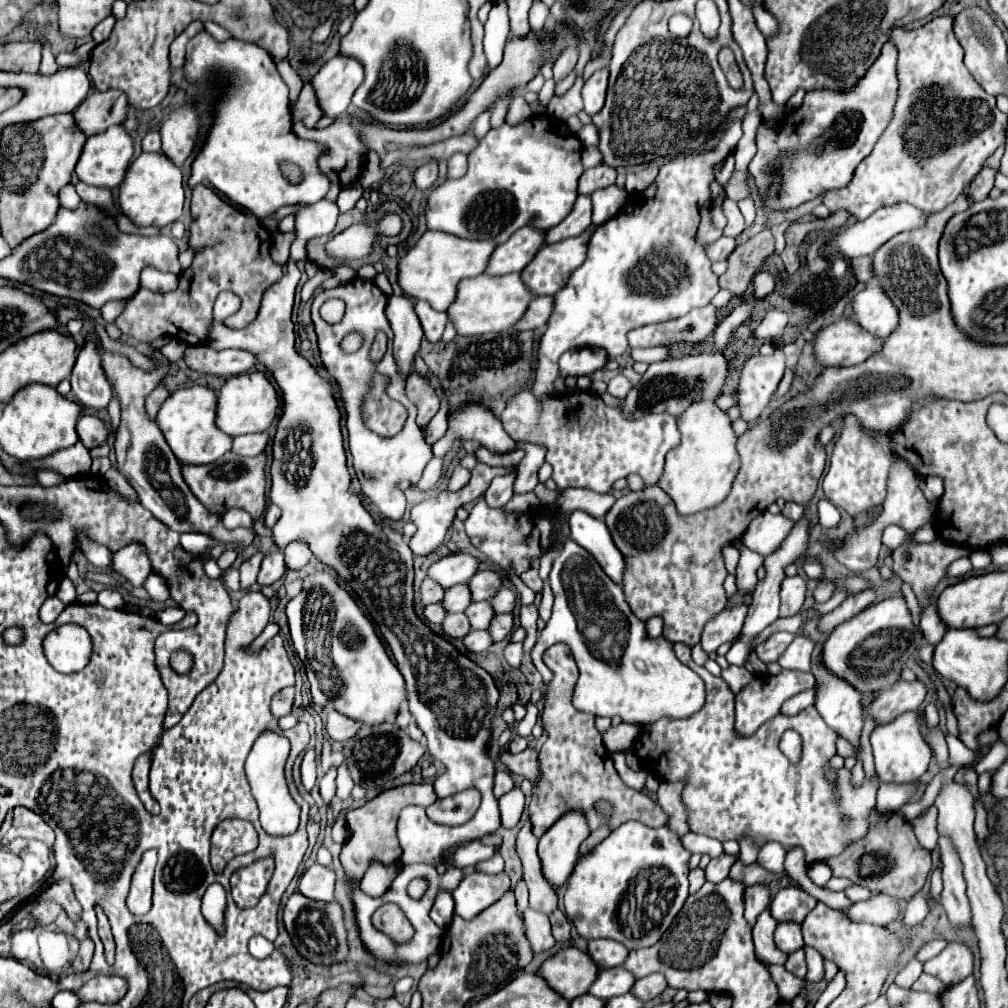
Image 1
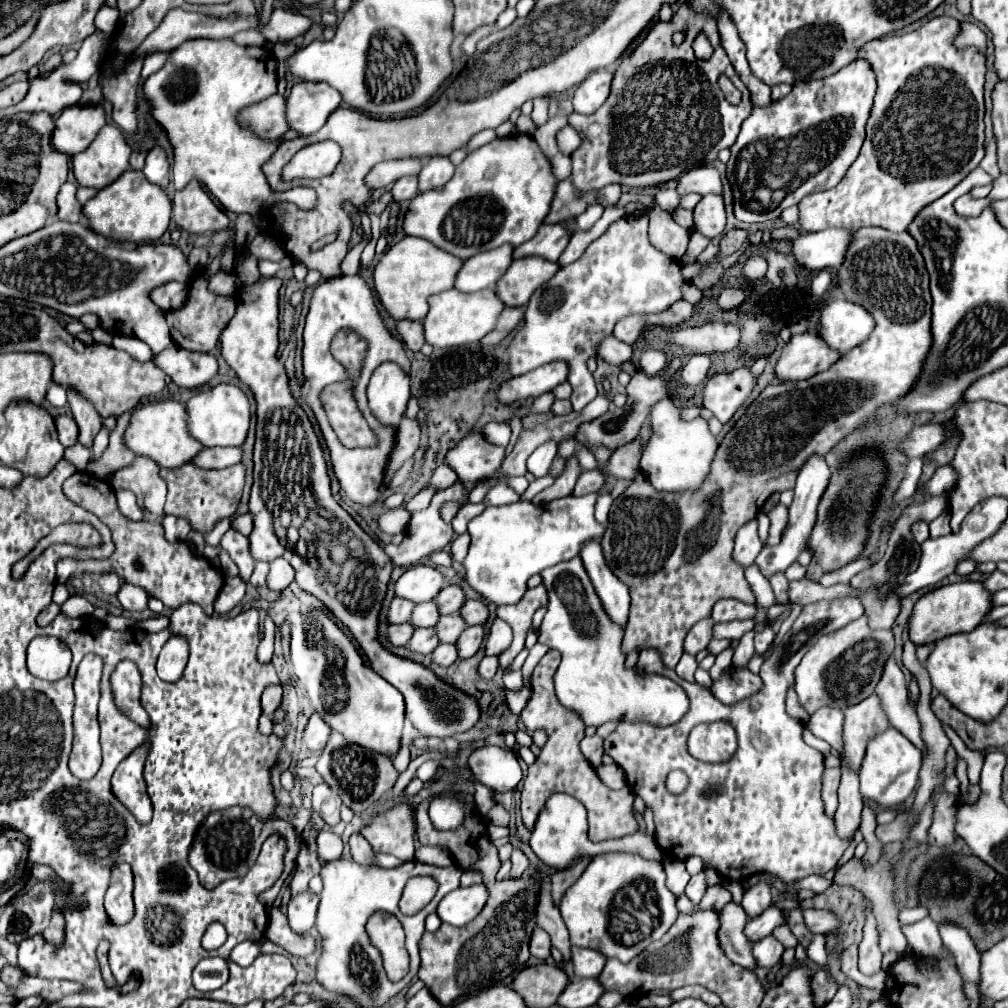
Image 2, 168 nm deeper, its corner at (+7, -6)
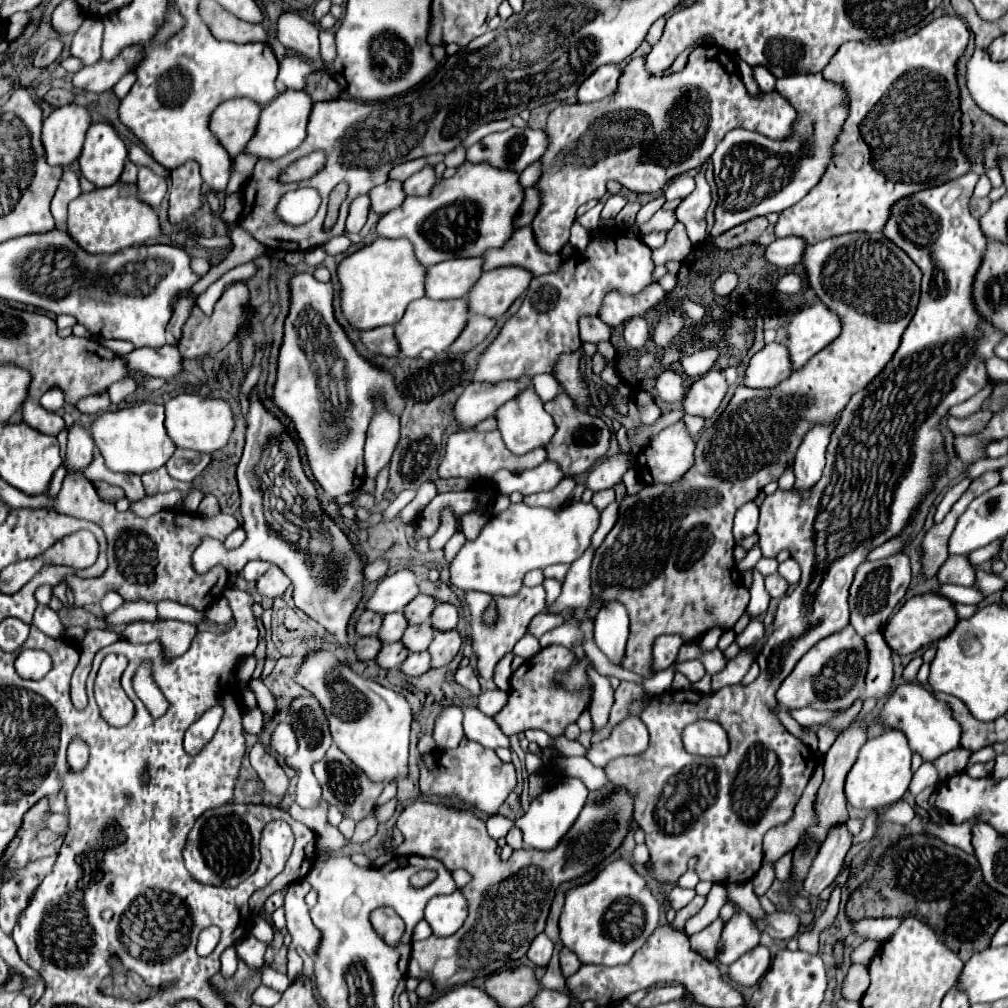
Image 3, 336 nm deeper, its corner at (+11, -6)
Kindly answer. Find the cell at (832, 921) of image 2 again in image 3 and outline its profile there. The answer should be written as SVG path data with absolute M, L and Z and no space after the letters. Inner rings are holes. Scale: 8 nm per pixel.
M774 912L774 914L766 914L762 920L754 920L756 928L764 934L770 934L772 938L778 940L790 940L798 934L798 916L790 914L790 912Z

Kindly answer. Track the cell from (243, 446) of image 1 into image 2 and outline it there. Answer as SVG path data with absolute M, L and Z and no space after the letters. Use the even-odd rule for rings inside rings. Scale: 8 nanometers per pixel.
M204 448L196 460L192 460L198 466L204 468L226 468L226 466L234 466L238 462L242 462L242 448Z

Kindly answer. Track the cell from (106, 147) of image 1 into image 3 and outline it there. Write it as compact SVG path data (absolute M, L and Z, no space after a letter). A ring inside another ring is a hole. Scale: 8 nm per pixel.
M96 122L88 128L84 148L78 158L80 172L86 180L96 186L116 184L124 170L126 158L126 146L108 122Z

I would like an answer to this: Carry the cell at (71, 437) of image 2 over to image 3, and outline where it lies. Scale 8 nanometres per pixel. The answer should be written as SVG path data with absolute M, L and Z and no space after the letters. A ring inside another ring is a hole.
M24 400L22 404L22 422L26 422L30 428L36 428L42 434L56 436L64 428L64 420L60 414L44 410L38 402Z

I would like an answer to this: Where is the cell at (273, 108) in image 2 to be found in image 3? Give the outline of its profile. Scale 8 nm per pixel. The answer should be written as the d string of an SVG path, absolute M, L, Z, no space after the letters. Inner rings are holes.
M236 98L222 102L212 112L208 128L232 158L244 152L252 132L256 132L260 110L262 108L254 100Z

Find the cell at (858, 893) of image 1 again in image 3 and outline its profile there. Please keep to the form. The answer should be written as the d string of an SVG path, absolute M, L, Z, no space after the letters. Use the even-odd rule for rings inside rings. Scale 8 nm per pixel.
M852 964L848 968L844 984L842 984L842 996L844 996L844 1000L856 1000L856 1002L860 1002L860 998L868 990L868 984L870 984L868 966L864 966L864 964Z

